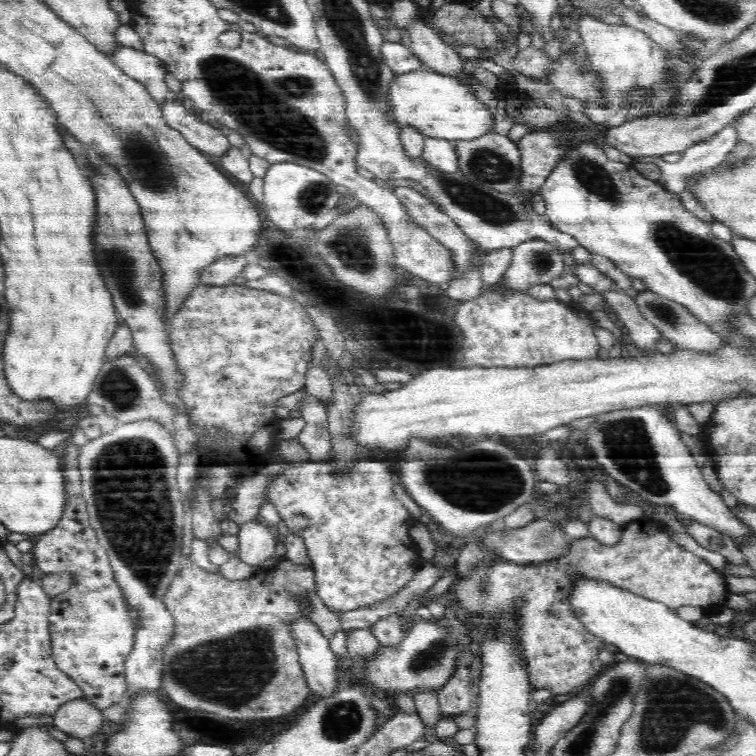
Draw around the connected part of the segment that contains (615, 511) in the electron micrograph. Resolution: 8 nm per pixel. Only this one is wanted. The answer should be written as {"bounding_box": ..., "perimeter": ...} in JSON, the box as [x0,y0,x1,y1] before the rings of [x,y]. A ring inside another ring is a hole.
{"bounding_box":[590,484,645,526],"perimeter":[[[590,484],[590,514],[593,517],[606,518],[620,526],[628,526],[638,521],[644,521],[645,513],[637,503],[618,502],[610,498],[604,484]]]}

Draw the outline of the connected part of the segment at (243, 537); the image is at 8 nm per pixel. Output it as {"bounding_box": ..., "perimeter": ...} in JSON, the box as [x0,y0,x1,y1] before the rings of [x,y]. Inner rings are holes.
{"bounding_box":[237,520,277,568],"perimeter":[[[253,520],[240,526],[237,535],[240,541],[238,558],[242,564],[252,568],[262,568],[266,562],[275,560],[277,541],[265,526]]]}

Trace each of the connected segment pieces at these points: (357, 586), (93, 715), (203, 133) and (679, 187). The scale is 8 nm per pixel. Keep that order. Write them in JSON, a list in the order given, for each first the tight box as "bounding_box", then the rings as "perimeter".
[{"bounding_box":[268,459,421,615],"perimeter":[[[374,459],[360,460],[344,480],[333,480],[329,476],[327,461],[310,460],[298,466],[287,463],[283,474],[269,485],[268,500],[276,506],[288,529],[304,538],[308,558],[316,564],[318,596],[339,615],[372,606],[396,594],[410,582],[421,561],[409,536],[414,519],[392,486],[390,470]]]},{"bounding_box":[48,700,104,740],"perimeter":[[[76,700],[58,708],[48,722],[66,736],[84,740],[99,731],[104,719],[85,700]]]},{"bounding_box":[161,97,235,159],"perimeter":[[[175,97],[169,98],[161,110],[168,126],[180,132],[185,141],[202,154],[222,159],[235,148],[228,141],[228,135],[201,120],[194,112],[188,112]]]},{"bounding_box":[634,125,737,197],"perimeter":[[[729,125],[717,135],[683,150],[677,162],[666,162],[661,155],[652,155],[634,157],[634,163],[657,164],[661,176],[656,180],[656,185],[661,186],[667,194],[679,197],[680,192],[685,190],[686,182],[694,173],[702,172],[724,161],[737,142],[737,136]]]}]

